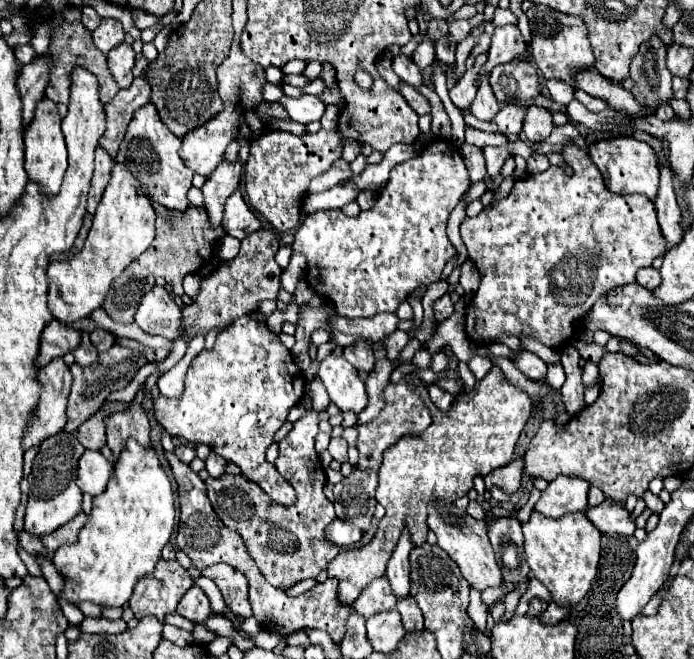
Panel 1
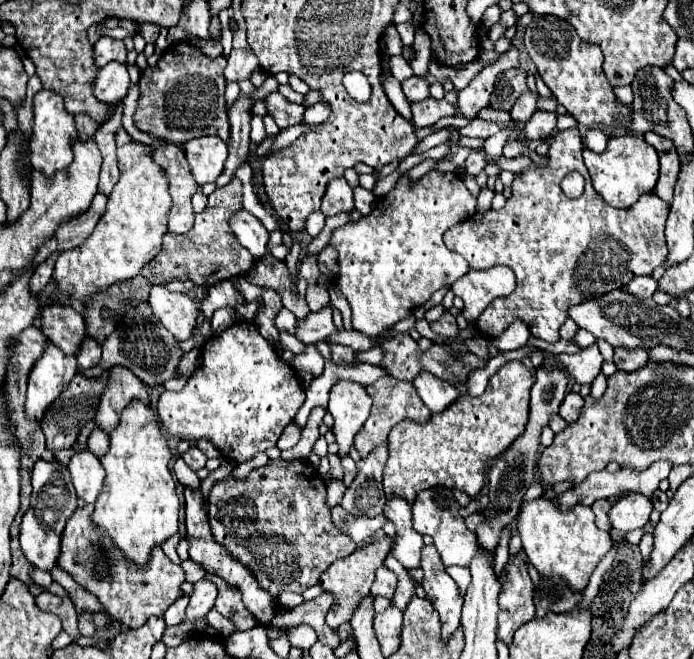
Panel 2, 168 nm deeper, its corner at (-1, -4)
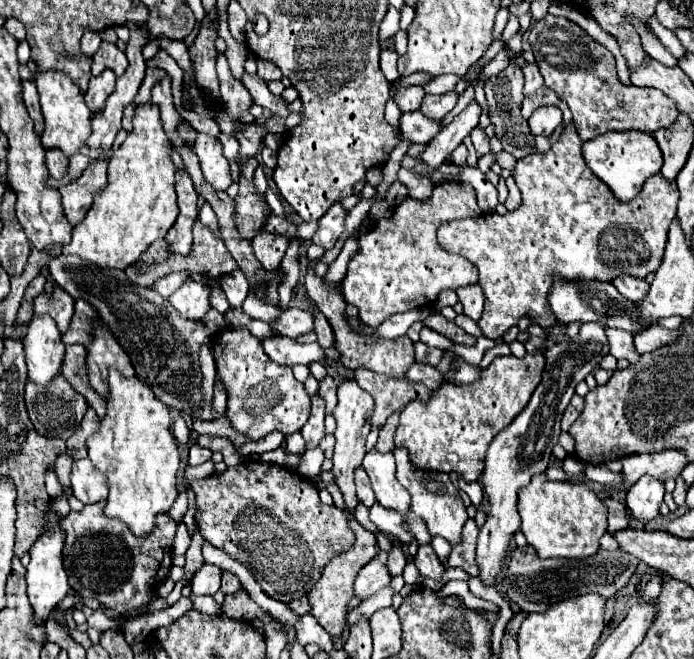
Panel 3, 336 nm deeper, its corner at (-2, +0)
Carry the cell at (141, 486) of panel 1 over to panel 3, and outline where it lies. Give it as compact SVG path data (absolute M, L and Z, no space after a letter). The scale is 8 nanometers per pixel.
M110 370L110 394L108 394L108 412L104 420L100 422L100 430L88 438L88 458L92 464L106 476L110 494L106 500L104 514L108 518L118 518L122 520L130 532L138 538L148 536L156 524L158 514L168 514L172 504L178 498L178 488L176 488L176 472L178 472L178 448L176 440L170 432L170 414L168 406L164 406L160 400L154 398L154 392L140 382L138 378L124 378L120 372Z

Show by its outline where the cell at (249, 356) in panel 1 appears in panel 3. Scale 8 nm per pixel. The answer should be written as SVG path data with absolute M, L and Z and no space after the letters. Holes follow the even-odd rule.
M224 328L214 336L212 352L216 360L216 378L228 394L226 418L236 432L256 442L274 430L290 436L306 424L310 416L310 396L306 394L304 384L294 378L290 366L278 366L266 356L260 338L246 328ZM268 384L276 392L272 402L266 402Z

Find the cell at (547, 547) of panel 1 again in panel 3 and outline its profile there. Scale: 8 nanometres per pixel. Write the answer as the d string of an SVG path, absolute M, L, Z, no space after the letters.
M544 474L534 476L532 482L518 492L518 512L522 518L522 534L528 544L536 550L536 554L544 558L570 558L584 560L594 556L600 550L600 538L606 532L606 506L604 502L586 486L586 484L570 484L570 482L550 482Z

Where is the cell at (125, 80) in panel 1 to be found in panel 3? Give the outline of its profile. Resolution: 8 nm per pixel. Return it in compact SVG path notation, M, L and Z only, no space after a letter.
M106 70L100 76L94 76L90 80L84 98L86 98L86 104L90 106L92 112L96 112L104 106L104 100L108 98L108 94L114 92L114 84L116 84L116 76L110 70Z

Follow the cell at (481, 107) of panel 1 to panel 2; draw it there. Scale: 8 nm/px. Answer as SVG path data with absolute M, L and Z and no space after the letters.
M471 120L465 128L459 128L459 136L467 136L467 138L489 138L493 134L499 132L499 124L493 122L485 122L485 120Z

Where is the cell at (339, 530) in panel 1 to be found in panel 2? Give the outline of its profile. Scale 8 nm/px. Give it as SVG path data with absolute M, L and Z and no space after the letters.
M341 506L333 508L331 514L333 514L333 522L335 522L345 534L349 534L355 544L361 544L361 542L369 540L369 538L371 538L373 534L377 534L377 532L383 528L383 524L385 524L385 516L383 516L383 514L379 514L379 516L375 516L375 518L367 518L367 516L355 518L355 516L351 516L351 514L345 514L345 510L343 510Z

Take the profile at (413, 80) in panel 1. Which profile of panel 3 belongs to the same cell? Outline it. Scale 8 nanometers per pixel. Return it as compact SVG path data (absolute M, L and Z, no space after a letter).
M408 86L408 88L400 88L396 92L396 102L402 112L418 110L422 104L422 98L424 98L424 90L420 86Z

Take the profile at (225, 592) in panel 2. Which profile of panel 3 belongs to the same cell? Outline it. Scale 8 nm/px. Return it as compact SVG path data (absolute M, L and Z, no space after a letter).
M222 572L222 592L224 594L236 594L242 588L240 580L232 572Z

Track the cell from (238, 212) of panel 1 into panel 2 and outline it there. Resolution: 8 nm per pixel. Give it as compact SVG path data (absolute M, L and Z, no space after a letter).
M239 210L231 218L231 228L233 228L237 240L241 242L241 246L245 246L253 254L255 260L261 260L267 254L269 232L261 224L259 218L255 218L253 214L249 214L247 210Z

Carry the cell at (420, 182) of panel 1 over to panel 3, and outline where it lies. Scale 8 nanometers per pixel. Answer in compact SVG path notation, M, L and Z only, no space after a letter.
M452 180L436 184L432 196L422 202L408 196L392 210L390 218L376 220L372 224L374 228L358 238L360 250L350 258L344 278L344 298L358 308L358 320L368 328L376 328L390 314L428 306L438 298L440 290L456 290L478 282L474 264L448 254L436 240L440 224L478 214L482 214L482 210L476 204L474 188Z

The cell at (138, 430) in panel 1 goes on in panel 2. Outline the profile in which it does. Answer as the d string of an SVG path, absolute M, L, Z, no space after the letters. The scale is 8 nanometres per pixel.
M119 364L111 366L107 386L101 394L101 402L97 408L97 426L105 428L105 432L111 432L119 424L119 416L123 408L131 400L149 402L147 388L129 368Z

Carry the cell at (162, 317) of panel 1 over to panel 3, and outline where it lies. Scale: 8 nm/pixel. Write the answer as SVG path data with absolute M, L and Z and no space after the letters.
M184 282L174 294L168 296L168 302L176 308L176 312L182 318L200 322L204 314L210 310L208 294L210 294L210 288L206 284Z

